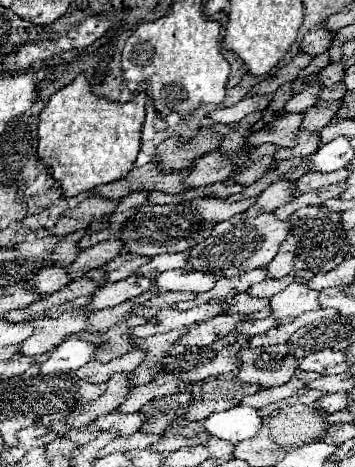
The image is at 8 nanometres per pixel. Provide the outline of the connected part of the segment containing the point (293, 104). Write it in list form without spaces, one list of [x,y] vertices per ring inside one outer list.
[[[318,82],[308,84],[302,92],[294,94],[294,96],[286,102],[286,106],[284,106],[284,114],[290,114],[290,112],[304,112],[306,108],[314,106],[314,104],[316,104],[316,96],[318,96],[320,90],[322,90],[322,86],[320,86]]]

